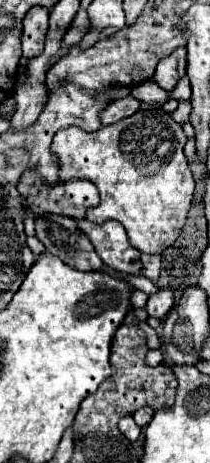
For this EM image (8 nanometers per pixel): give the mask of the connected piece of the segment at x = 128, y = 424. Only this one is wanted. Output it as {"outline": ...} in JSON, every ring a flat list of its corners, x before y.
{"outline":[[125,416,125,418,121,418,121,422,119,422,119,430,121,430,131,442,135,442,135,440,139,438,139,434,141,434,141,428,135,424,133,416]]}

